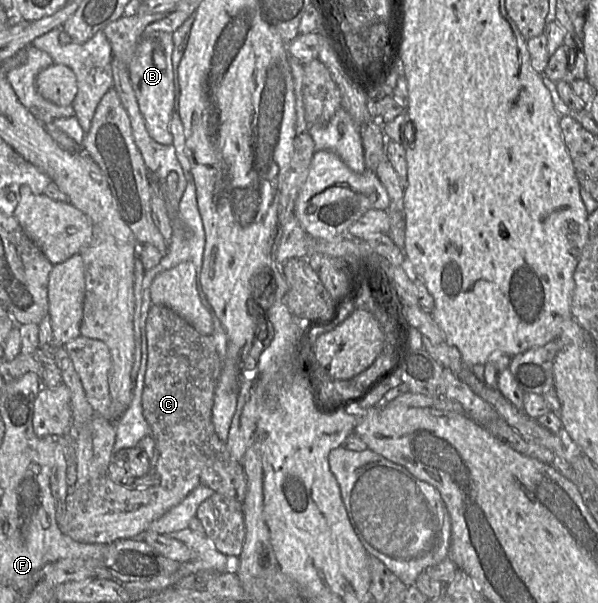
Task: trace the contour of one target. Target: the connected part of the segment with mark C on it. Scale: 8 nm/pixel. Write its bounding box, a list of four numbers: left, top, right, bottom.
[56,305,247,544]

